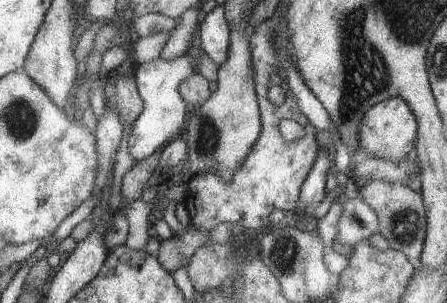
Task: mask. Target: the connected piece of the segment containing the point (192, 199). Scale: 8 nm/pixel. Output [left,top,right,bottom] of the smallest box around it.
[157,18,321,273]

